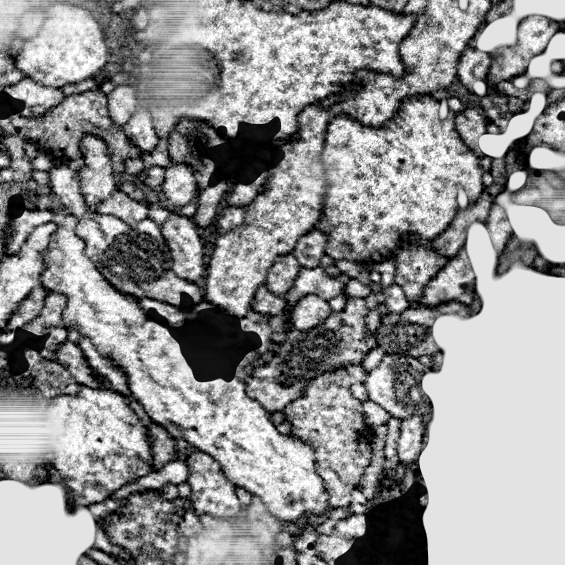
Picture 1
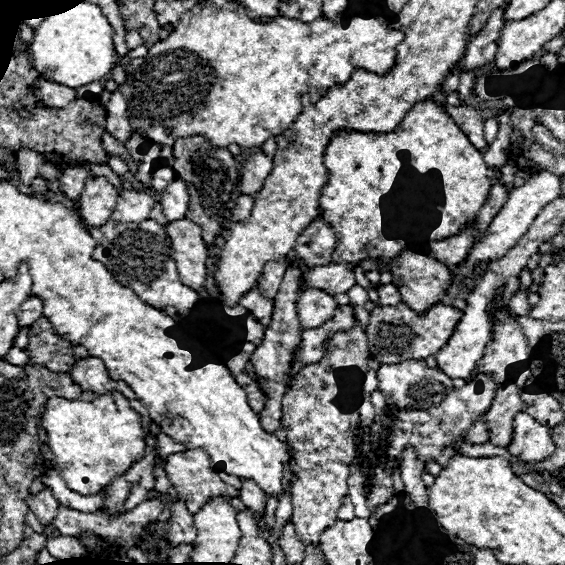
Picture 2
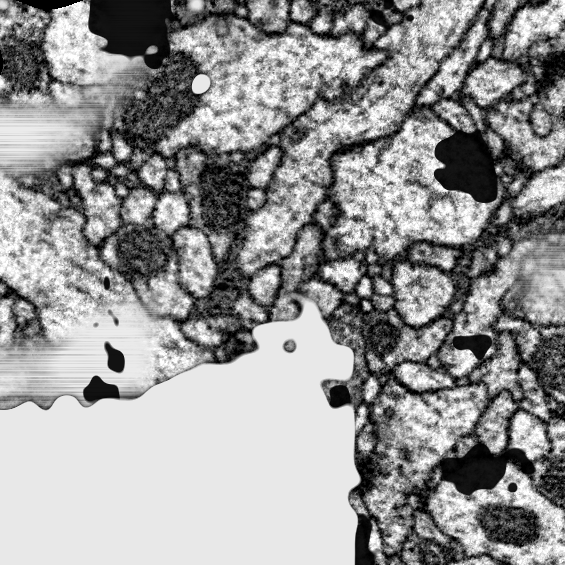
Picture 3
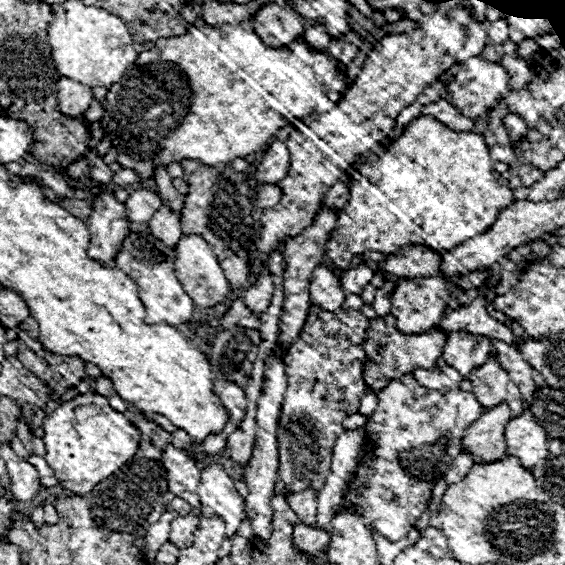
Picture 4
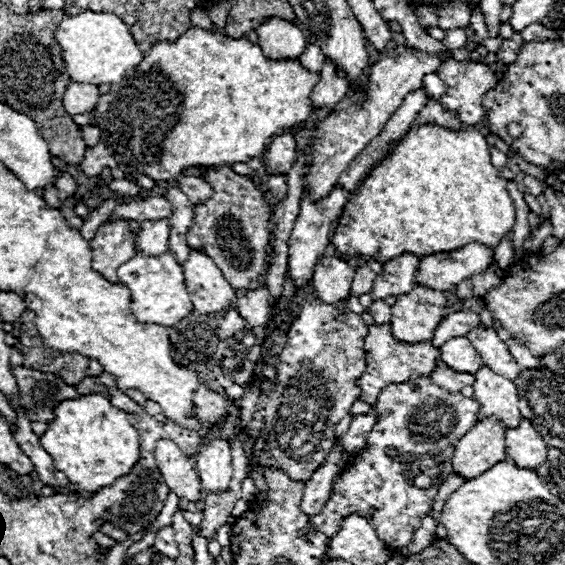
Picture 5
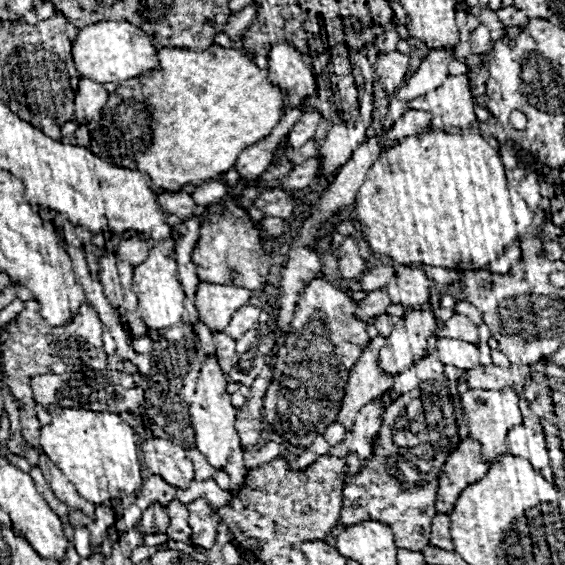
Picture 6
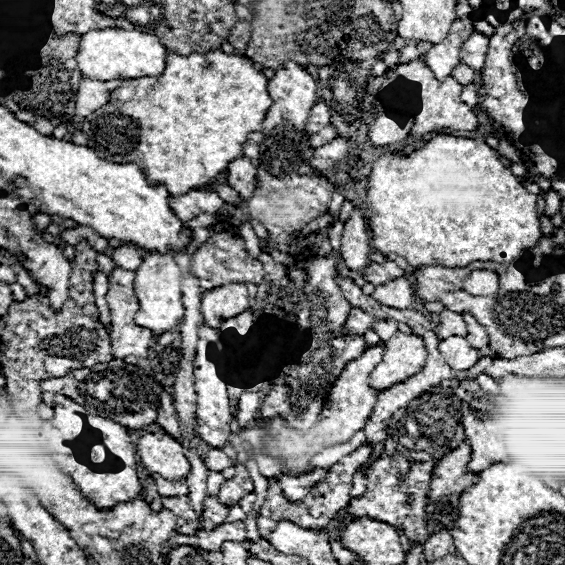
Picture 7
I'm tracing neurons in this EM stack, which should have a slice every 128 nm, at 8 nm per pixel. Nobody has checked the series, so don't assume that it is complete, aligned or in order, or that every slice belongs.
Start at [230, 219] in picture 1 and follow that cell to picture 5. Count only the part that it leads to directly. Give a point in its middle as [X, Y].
[276, 183]

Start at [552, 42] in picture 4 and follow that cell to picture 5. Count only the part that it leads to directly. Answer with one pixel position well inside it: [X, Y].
[536, 33]

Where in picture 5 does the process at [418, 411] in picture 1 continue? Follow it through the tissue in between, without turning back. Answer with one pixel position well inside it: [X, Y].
[450, 380]

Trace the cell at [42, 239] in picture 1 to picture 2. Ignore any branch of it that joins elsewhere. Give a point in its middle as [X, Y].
[1, 328]

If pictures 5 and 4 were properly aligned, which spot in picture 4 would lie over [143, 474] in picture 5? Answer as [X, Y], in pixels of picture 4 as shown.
[143, 474]

